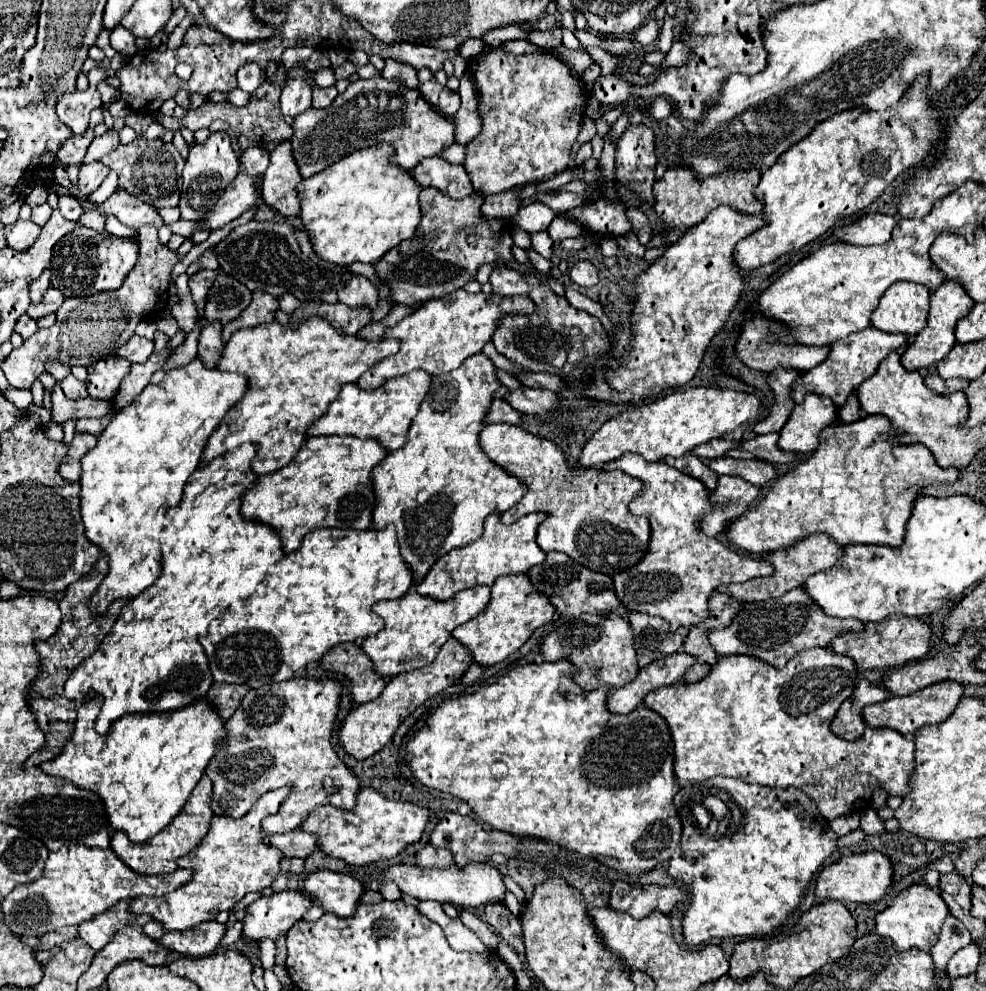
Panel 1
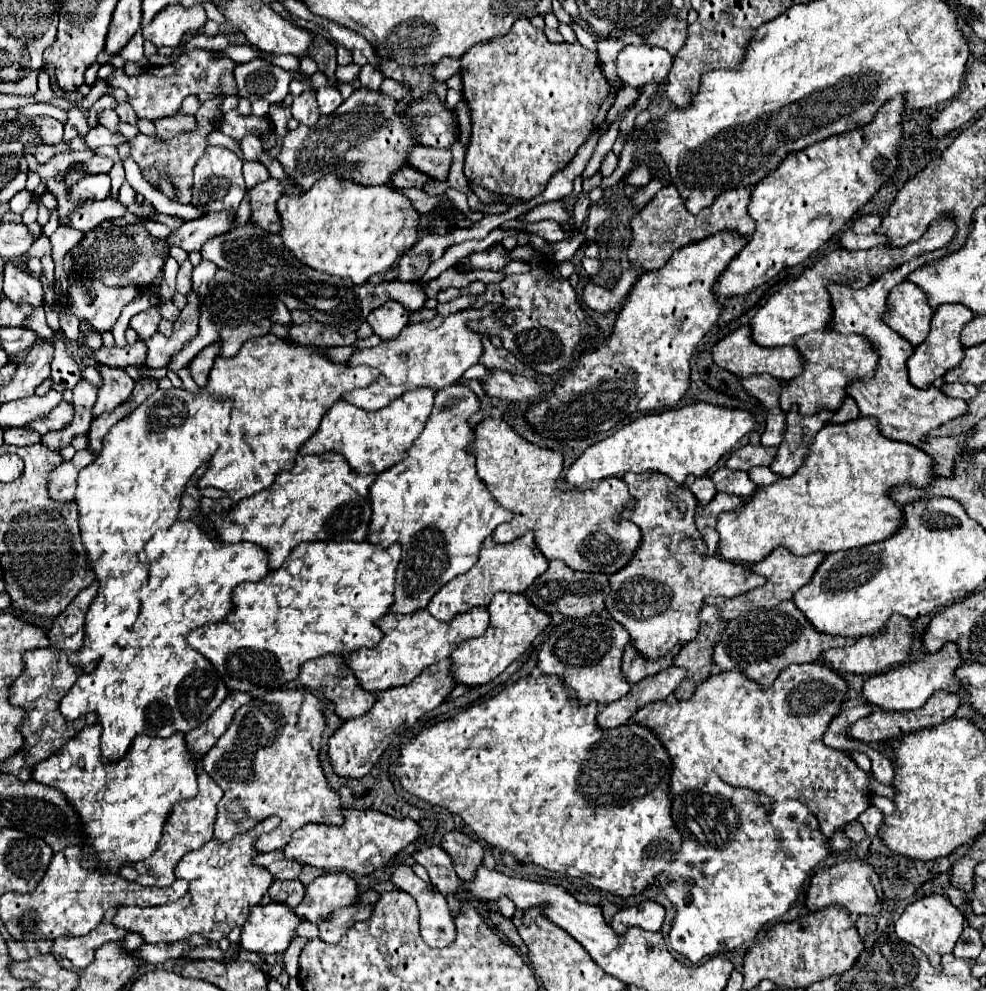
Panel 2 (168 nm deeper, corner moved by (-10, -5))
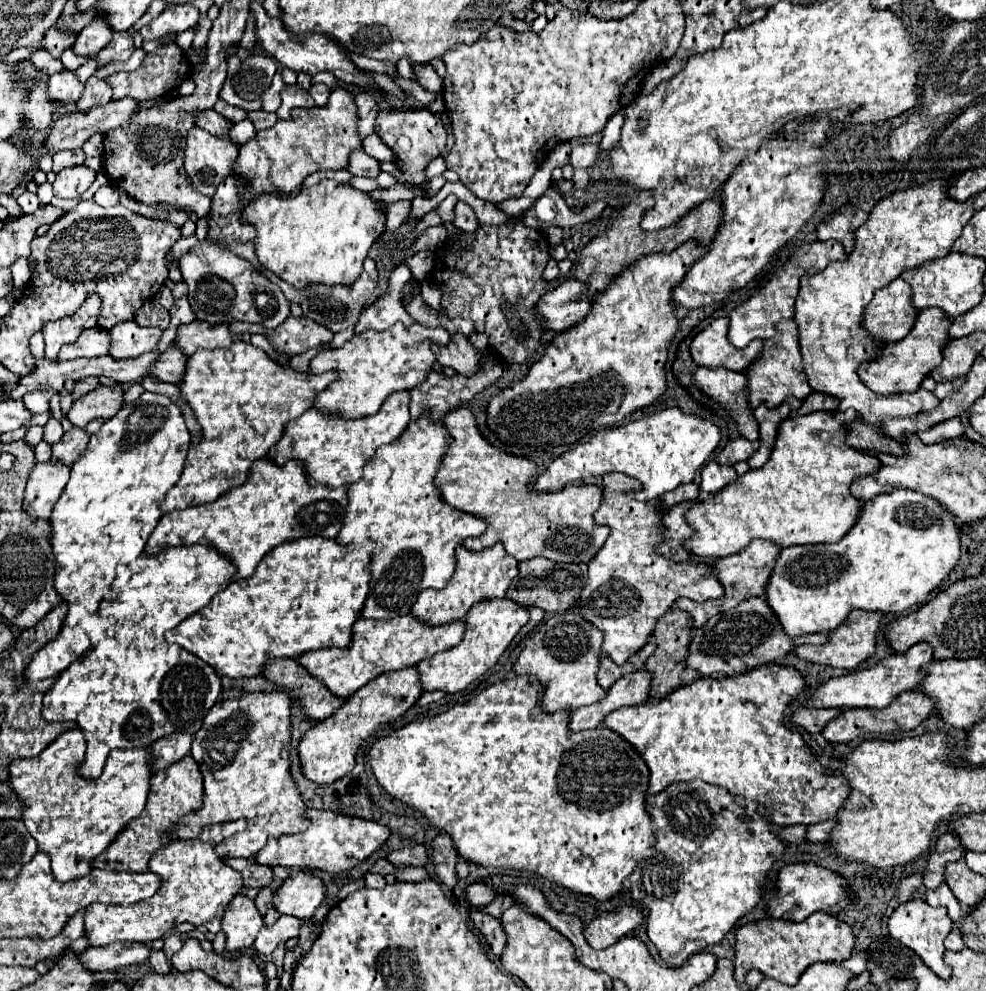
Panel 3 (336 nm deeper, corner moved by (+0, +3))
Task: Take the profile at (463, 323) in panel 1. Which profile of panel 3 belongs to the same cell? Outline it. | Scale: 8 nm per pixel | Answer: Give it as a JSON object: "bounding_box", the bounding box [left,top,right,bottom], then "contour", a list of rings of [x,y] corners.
{"bounding_box":[310,323,450,419],"contour":[[[396,323],[386,331],[366,331],[354,335],[338,349],[324,349],[310,361],[310,371],[326,373],[336,369],[340,373],[340,379],[330,383],[326,391],[318,393],[316,407],[322,407],[322,411],[330,413],[342,413],[350,419],[374,415],[390,393],[414,389],[422,381],[426,381],[432,365],[436,363],[436,355],[432,353],[430,343],[444,347],[448,345],[448,341],[450,333],[444,327],[430,329],[420,323],[404,327],[402,323]]]}

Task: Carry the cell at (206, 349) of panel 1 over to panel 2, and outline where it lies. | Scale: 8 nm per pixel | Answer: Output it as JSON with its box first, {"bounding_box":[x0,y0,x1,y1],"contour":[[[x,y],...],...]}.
{"bounding_box":[188,343,220,387],"contour":[[[214,343],[214,345],[208,345],[206,349],[202,349],[202,351],[190,361],[188,369],[190,369],[190,375],[192,375],[192,379],[196,381],[198,387],[206,387],[208,373],[210,373],[210,369],[212,369],[214,359],[218,357],[218,353],[220,353],[220,345]]]}

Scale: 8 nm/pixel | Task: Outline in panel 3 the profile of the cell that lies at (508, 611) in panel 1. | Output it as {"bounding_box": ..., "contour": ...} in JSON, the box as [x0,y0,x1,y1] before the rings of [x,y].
{"bounding_box":[418,597,530,693],"contour":[[[502,597],[502,599],[486,599],[476,603],[470,613],[464,617],[466,621],[466,635],[460,641],[458,647],[446,649],[436,653],[430,659],[422,659],[418,663],[420,669],[420,683],[424,691],[434,691],[442,689],[446,693],[456,693],[470,685],[474,679],[484,675],[496,661],[498,657],[506,651],[510,641],[516,637],[516,633],[526,625],[530,619],[530,613],[526,607],[516,605],[516,601]]]}

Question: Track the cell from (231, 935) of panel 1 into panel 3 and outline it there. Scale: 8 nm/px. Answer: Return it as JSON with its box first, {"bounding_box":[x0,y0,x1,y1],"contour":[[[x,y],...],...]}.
{"bounding_box":[150,949,170,973],"contour":[[[160,949],[160,951],[154,951],[152,955],[150,955],[150,965],[152,965],[152,971],[154,973],[170,973],[170,963],[168,963],[168,957],[166,957],[166,953],[164,953],[164,949]]]}

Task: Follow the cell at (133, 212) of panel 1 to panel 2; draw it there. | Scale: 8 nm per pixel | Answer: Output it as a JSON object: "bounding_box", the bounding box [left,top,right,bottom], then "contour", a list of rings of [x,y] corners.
{"bounding_box":[60,197,126,233],"contour":[[[112,197],[104,199],[104,201],[86,201],[84,205],[76,207],[72,213],[62,215],[60,225],[86,233],[86,231],[94,229],[96,225],[100,225],[102,221],[108,221],[112,217],[120,217],[124,213],[126,213],[124,205],[120,201],[114,201]]]}

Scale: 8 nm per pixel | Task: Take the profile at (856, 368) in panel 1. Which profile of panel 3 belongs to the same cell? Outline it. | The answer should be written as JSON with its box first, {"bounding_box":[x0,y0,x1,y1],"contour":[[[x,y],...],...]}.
{"bounding_box":[746,321,812,409],"contour":[[[782,321],[782,325],[778,325],[778,333],[770,341],[764,341],[764,353],[746,371],[746,377],[748,377],[748,391],[750,391],[752,409],[756,409],[758,405],[778,407],[788,397],[806,399],[812,393],[812,387],[808,385],[806,371],[802,367],[802,353],[800,353],[800,345],[798,345],[796,321]]]}

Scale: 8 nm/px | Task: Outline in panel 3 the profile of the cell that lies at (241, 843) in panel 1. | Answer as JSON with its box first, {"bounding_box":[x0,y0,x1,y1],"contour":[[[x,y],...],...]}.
{"bounding_box":[84,839,244,947],"contour":[[[178,839],[176,843],[170,843],[170,847],[154,853],[150,859],[150,871],[162,879],[162,889],[152,899],[134,905],[94,903],[86,909],[84,923],[90,945],[102,947],[114,941],[150,943],[164,937],[170,927],[186,921],[196,927],[202,925],[210,933],[218,933],[222,925],[222,913],[244,887],[242,873],[228,867],[226,861],[216,855],[216,843],[210,841]]]}

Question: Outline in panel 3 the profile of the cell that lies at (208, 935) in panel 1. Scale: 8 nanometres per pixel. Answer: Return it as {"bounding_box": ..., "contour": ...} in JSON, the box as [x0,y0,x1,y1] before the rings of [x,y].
{"bounding_box":[80,941,152,971],"contour":[[[120,941],[110,943],[106,947],[92,947],[86,949],[80,955],[80,961],[90,971],[110,971],[120,969],[126,965],[136,965],[148,961],[152,949],[146,943],[132,943],[132,941]]]}

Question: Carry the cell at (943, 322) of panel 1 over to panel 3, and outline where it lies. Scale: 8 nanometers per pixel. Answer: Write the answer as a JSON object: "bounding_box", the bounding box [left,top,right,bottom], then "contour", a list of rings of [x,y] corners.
{"bounding_box":[858,307,952,395],"contour":[[[928,307],[918,313],[918,319],[914,323],[914,329],[896,343],[886,343],[880,357],[866,363],[858,375],[862,381],[876,393],[886,395],[886,393],[912,393],[920,387],[922,379],[930,375],[940,363],[942,363],[942,353],[948,343],[948,329],[952,325],[952,319],[938,307]]]}

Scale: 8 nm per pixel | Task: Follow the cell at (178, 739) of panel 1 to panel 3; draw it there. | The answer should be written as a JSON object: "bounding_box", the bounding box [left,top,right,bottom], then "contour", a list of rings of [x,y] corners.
{"bounding_box":[10,729,154,881],"contour":[[[80,729],[64,731],[56,741],[52,741],[40,755],[32,759],[14,759],[10,763],[10,787],[22,795],[26,803],[22,821],[30,835],[38,841],[38,849],[48,853],[52,859],[52,873],[58,881],[70,881],[84,877],[92,871],[94,859],[108,849],[108,845],[126,829],[126,825],[136,819],[146,807],[146,799],[150,793],[150,777],[154,775],[152,763],[152,747],[136,747],[136,749],[120,749],[110,755],[106,767],[98,779],[86,779],[78,773],[78,765],[84,759],[80,751],[86,747],[84,733]]]}

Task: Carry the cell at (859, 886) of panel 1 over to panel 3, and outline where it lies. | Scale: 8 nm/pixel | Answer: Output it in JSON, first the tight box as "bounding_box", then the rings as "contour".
{"bounding_box":[768,863,850,921],"contour":[[[798,863],[798,865],[784,865],[778,873],[778,893],[776,897],[768,903],[768,913],[770,917],[776,919],[792,919],[792,921],[802,921],[814,911],[828,911],[830,915],[836,915],[842,911],[842,907],[850,901],[850,889],[848,881],[838,873],[820,867],[816,863]]]}

